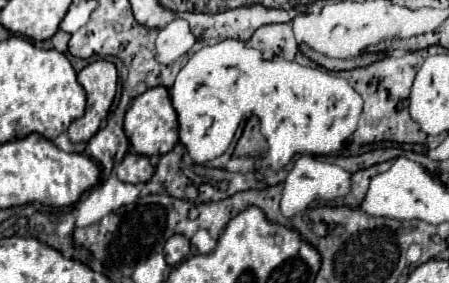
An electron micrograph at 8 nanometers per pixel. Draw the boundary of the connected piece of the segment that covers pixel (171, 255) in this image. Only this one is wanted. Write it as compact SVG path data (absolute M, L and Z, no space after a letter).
M180 234L172 236L172 238L166 242L166 246L164 246L164 258L166 258L166 262L168 262L170 266L182 262L188 254L190 254L190 242L188 242L184 236L180 236Z

